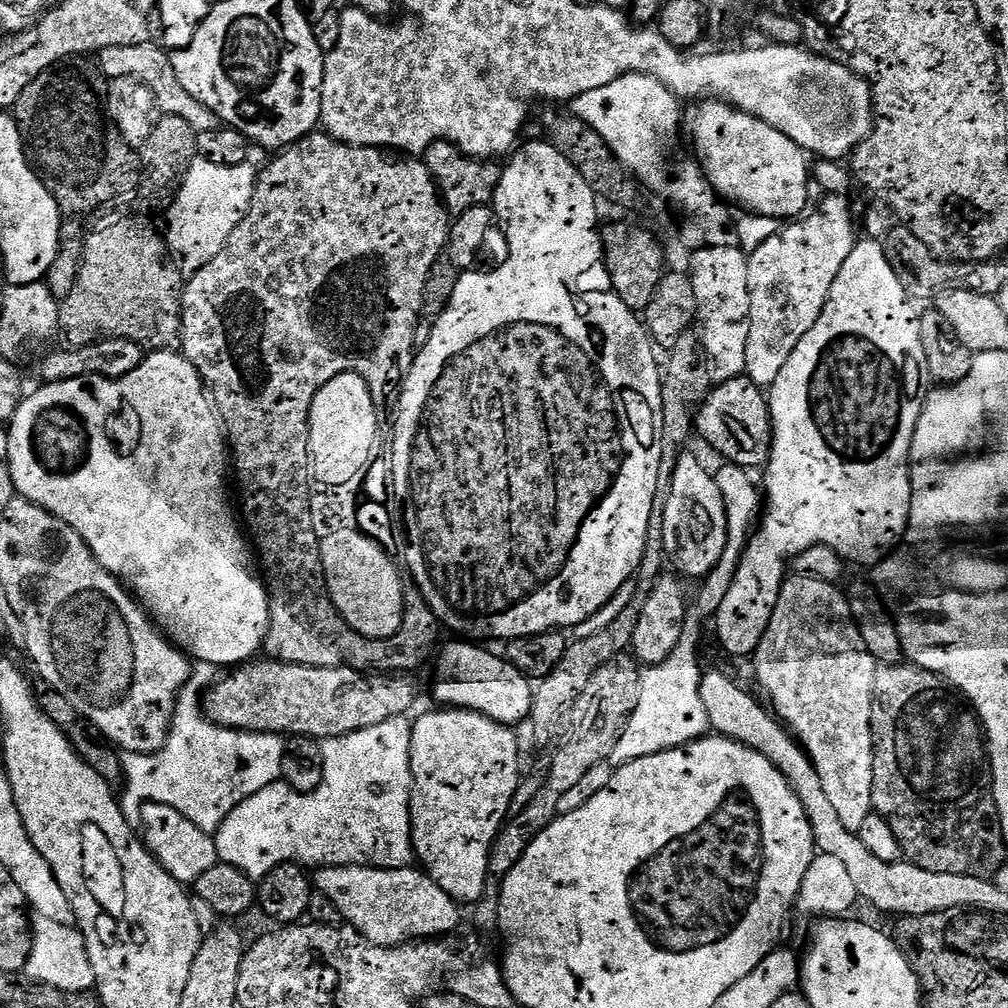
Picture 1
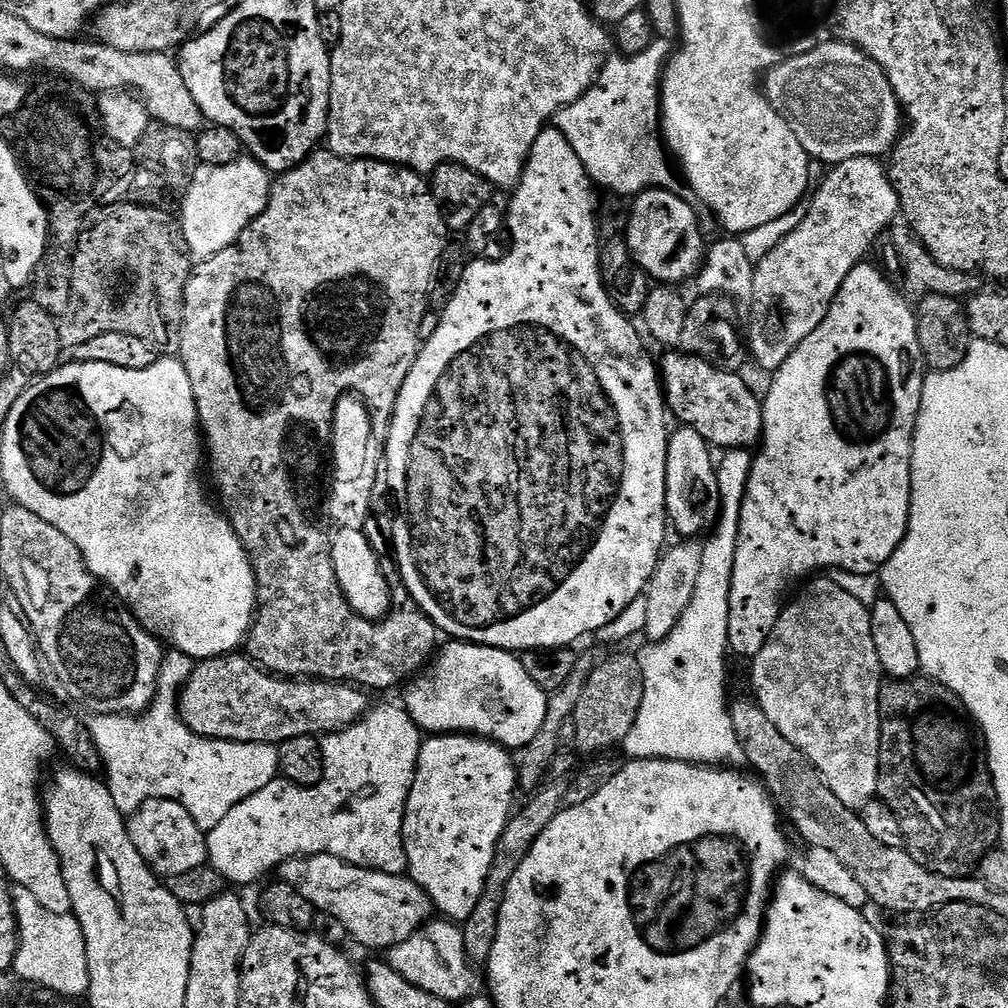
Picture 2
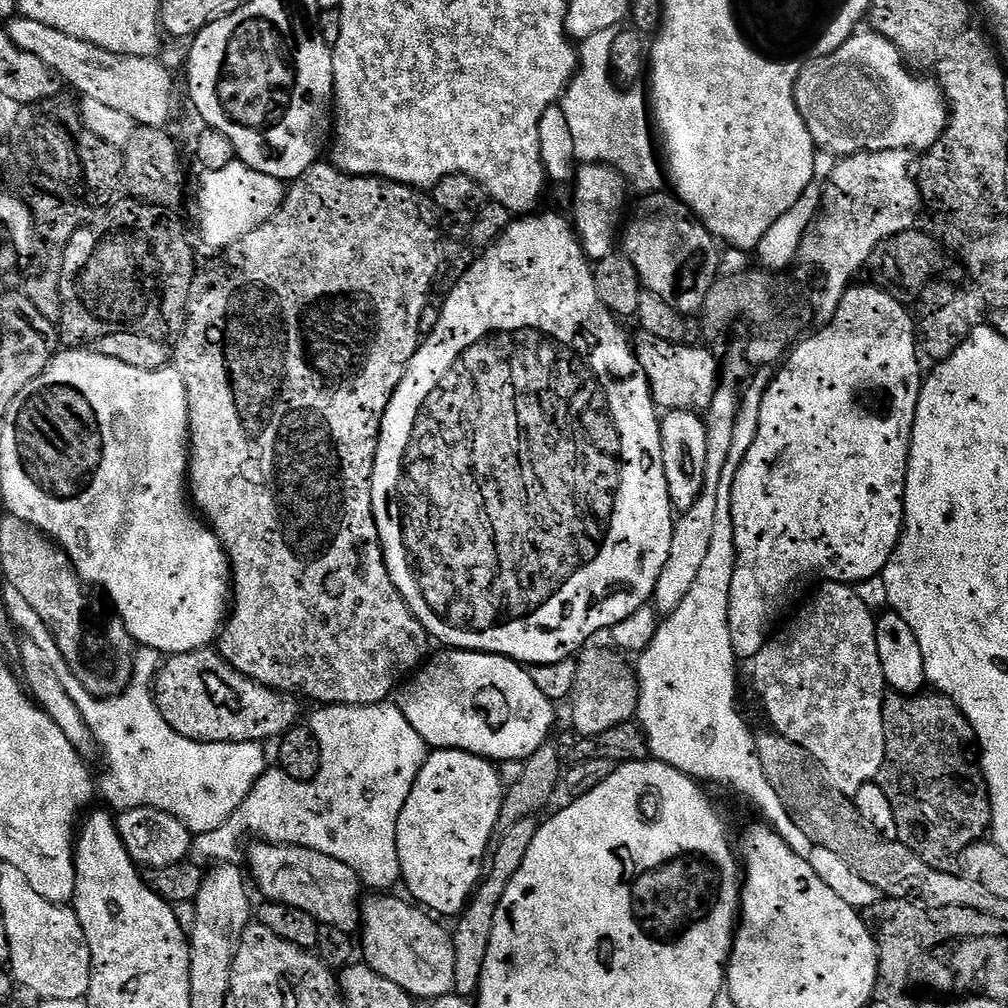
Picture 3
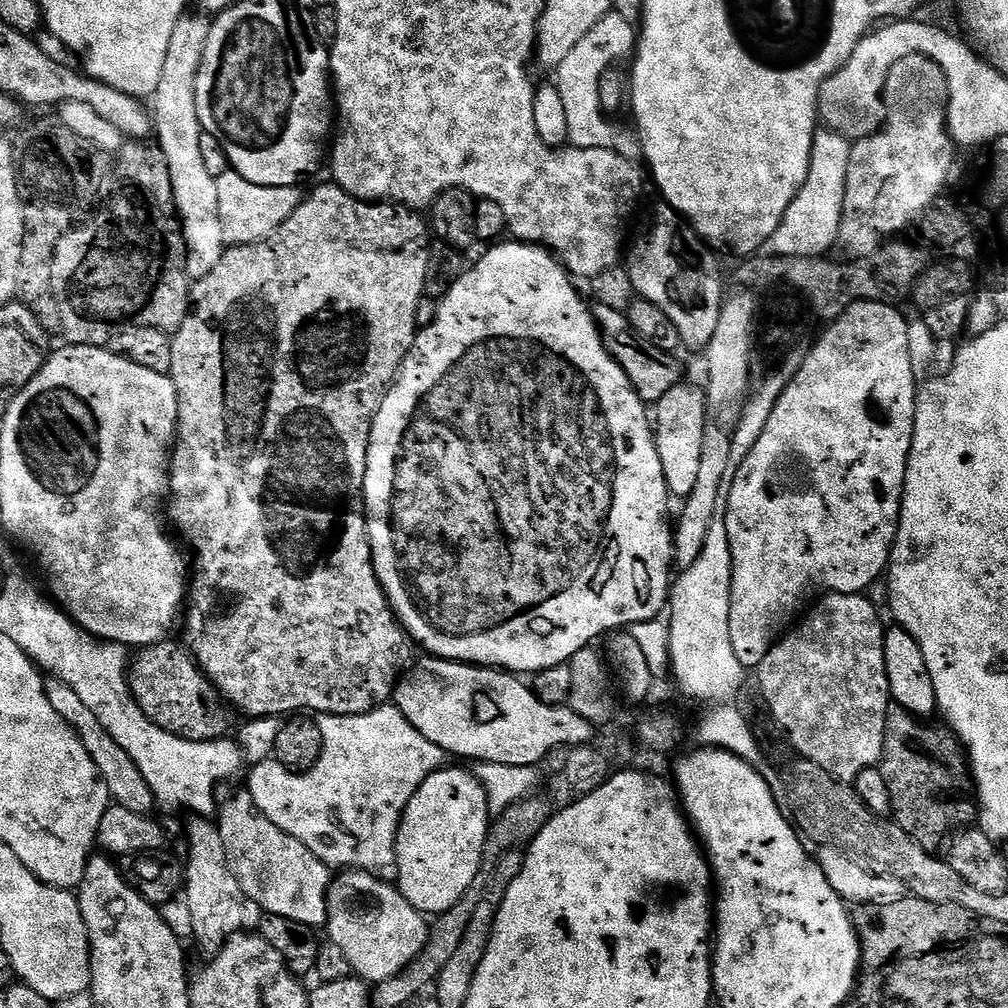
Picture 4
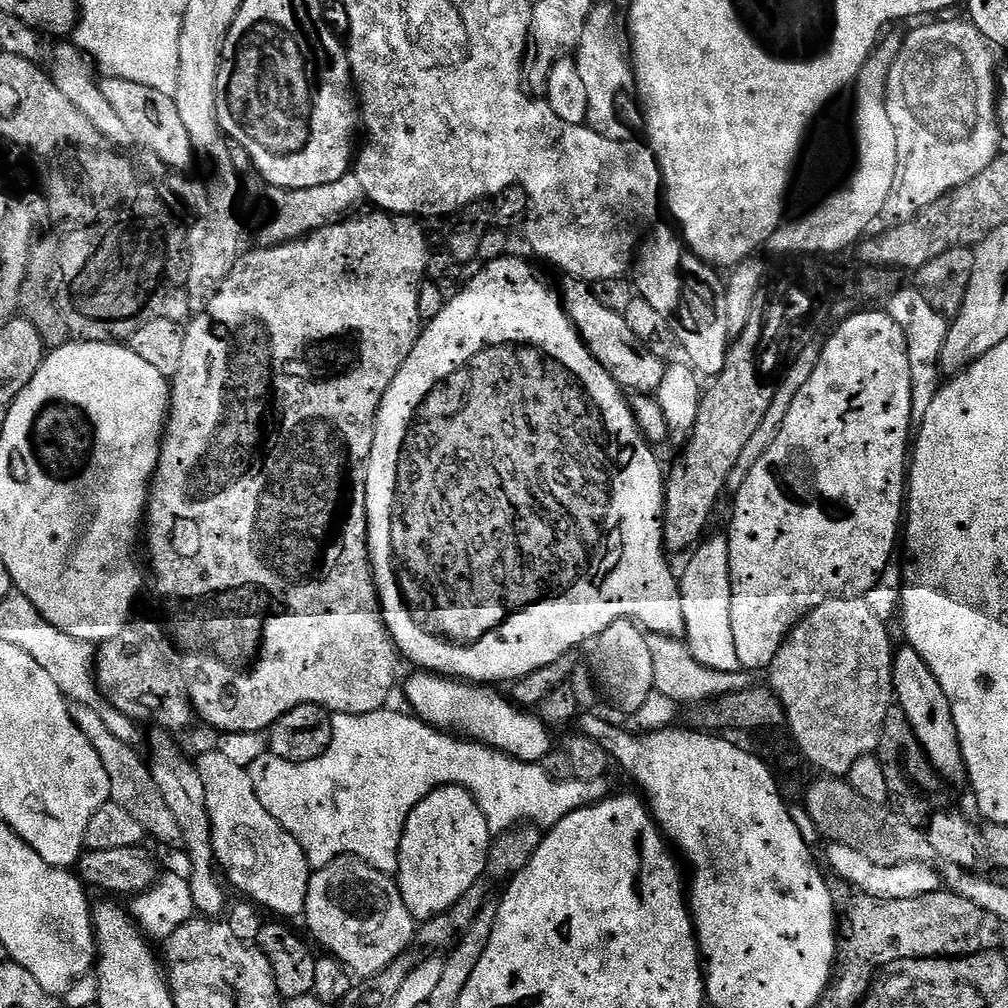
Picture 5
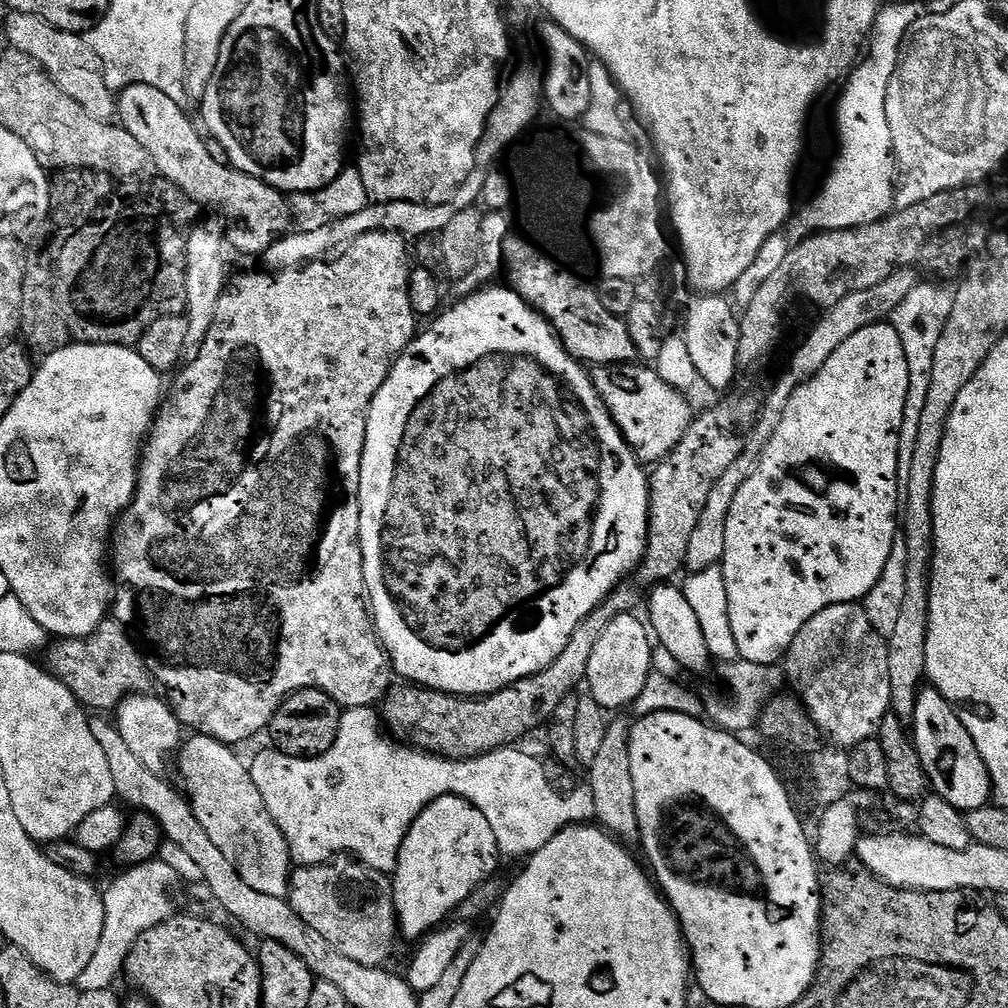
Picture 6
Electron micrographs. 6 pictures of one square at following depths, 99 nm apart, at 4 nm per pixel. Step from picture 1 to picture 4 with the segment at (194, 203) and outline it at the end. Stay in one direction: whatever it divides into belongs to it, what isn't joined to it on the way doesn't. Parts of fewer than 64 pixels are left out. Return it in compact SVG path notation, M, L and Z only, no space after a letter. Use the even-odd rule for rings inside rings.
M235 170L223 172L216 177L218 186L218 210L220 211L222 234L225 245L235 246L237 244L255 244L268 239L276 229L286 222L300 205L304 203L305 193L300 193L299 187L287 188L286 186L258 186L254 182L246 182Z

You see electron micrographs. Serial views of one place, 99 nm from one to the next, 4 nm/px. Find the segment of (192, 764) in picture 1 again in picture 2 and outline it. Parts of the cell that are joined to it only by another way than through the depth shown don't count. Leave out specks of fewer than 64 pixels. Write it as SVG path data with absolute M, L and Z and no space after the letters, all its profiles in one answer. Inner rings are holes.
M165 651L164 660L160 663L160 677L156 680L156 697L145 712L118 716L92 714L87 717L87 722L94 746L98 746L110 798L114 798L114 806L118 806L120 812L137 812L147 800L173 800L186 806L190 818L194 818L200 828L207 830L218 826L218 822L222 822L222 818L226 818L226 814L230 814L238 802L250 798L250 794L262 790L262 786L277 779L280 753L275 744L239 744L229 740L211 740L191 732L180 716L178 701L180 689L190 678L193 667L192 657L185 652Z

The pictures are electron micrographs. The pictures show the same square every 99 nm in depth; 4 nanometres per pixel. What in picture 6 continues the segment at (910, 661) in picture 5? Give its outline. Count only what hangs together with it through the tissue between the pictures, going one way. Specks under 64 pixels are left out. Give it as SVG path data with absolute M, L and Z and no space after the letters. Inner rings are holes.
M921 687L910 721L910 735L916 743L918 758L922 758L922 766L935 795L946 798L950 806L965 814L984 808L990 803L992 779L986 770L986 762L982 762L982 754L978 754L978 746L974 746L970 730L962 726L952 704L946 702L946 698L942 698L937 688Z

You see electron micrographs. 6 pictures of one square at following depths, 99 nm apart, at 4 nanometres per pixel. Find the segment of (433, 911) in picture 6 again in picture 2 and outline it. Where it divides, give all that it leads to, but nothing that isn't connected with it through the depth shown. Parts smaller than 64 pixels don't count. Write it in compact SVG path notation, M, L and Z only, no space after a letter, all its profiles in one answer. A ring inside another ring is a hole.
M432 734L427 737L420 745L418 762L416 763L416 773L414 782L410 786L410 794L406 802L404 811L404 849L408 859L407 875L411 876L412 881L419 886L430 898L433 909L441 917L447 918L453 922L462 922L474 914L474 906L478 906L478 898L482 898L486 878L490 874L490 866L494 862L494 850L502 830L508 824L508 818L514 811L512 799L518 793L518 781L516 778L516 765L509 749L503 748L501 744L495 744L492 740L485 740L483 736L469 736L467 734Z

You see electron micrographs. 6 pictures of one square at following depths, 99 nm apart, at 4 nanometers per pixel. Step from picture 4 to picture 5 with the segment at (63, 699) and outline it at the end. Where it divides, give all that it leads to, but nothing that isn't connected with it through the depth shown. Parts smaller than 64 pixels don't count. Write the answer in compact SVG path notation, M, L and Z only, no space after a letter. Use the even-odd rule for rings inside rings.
M72 704L71 709L78 730L82 730L86 738L90 738L90 746L98 750L98 758L102 758L102 766L106 766L106 775L110 778L111 803L122 806L122 810L128 811L142 826L145 837L152 839L153 836L160 844L179 845L182 837L178 830L178 821L174 819L170 806L166 806L162 790L158 790L152 777L152 769L146 763L145 757L143 760L135 752L137 749L122 742L122 738L114 738L114 734L110 734L110 730L106 727L106 722L102 722L97 709L85 704Z

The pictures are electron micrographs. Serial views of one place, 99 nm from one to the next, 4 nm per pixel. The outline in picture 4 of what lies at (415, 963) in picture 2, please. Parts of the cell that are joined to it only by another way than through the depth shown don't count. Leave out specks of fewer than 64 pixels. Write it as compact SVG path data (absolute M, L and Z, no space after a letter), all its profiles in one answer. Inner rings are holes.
M344 870L333 879L332 885L328 888L327 939L334 946L338 946L342 954L346 954L346 962L350 962L353 973L373 985L399 976L422 954L422 950L428 945L430 927L429 921L424 920L427 920L425 913L410 906L410 902L406 902L406 898L395 883L380 880L377 876L355 870Z

